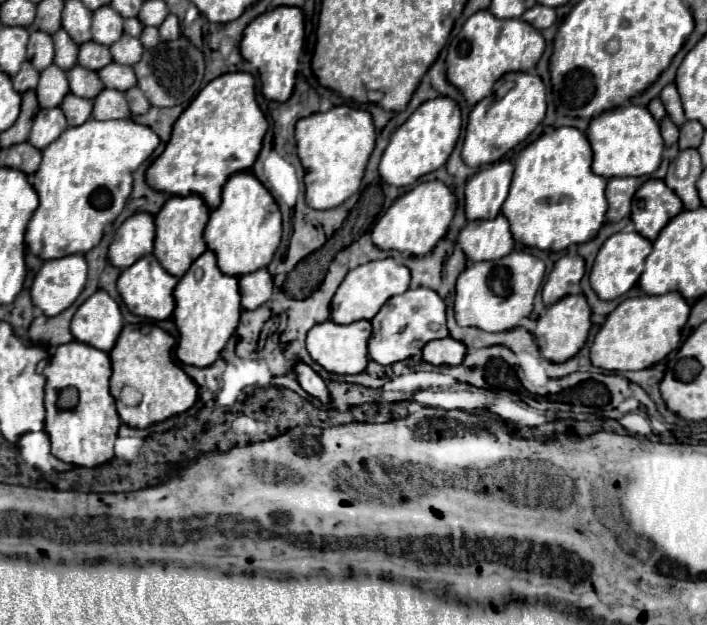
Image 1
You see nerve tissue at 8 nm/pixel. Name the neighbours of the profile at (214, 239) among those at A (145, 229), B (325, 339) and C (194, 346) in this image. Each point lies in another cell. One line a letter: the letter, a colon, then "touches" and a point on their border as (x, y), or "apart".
A: apart
B: apart
C: touches (218, 264)

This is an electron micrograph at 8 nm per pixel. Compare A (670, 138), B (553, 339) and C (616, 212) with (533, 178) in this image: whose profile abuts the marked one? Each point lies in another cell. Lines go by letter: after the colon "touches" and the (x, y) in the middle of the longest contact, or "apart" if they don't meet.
A: apart
B: apart
C: touches (606, 199)

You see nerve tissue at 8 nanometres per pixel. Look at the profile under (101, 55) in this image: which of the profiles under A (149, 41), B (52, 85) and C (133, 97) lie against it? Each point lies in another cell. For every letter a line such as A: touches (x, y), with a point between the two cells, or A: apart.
A: apart
B: apart
C: apart

